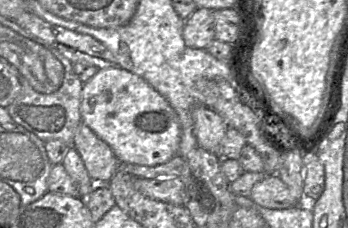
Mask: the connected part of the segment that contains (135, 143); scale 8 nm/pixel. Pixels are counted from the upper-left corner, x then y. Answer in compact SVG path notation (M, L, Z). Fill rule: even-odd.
M123 68L99 70L82 88L81 121L113 150L120 163L155 166L179 151L179 117L146 80Z

